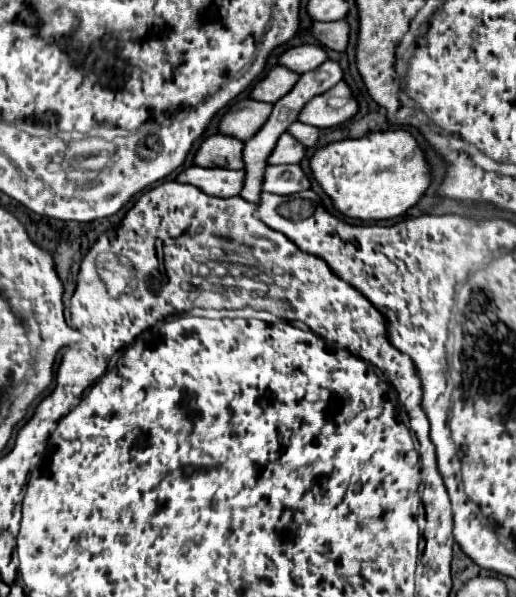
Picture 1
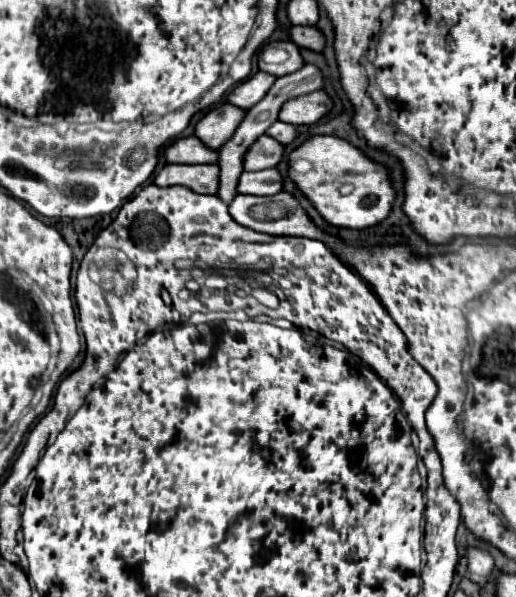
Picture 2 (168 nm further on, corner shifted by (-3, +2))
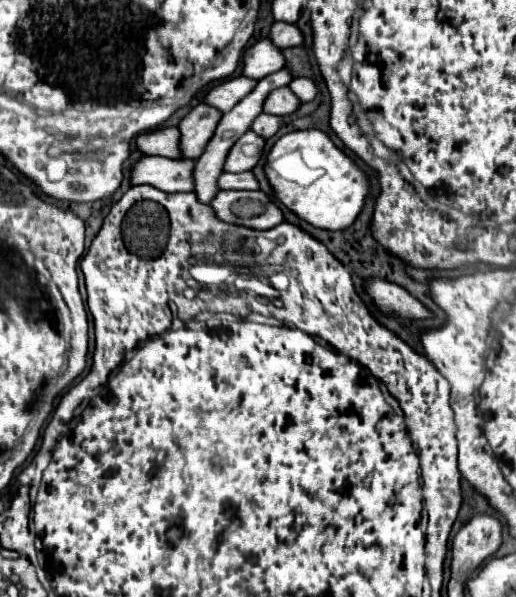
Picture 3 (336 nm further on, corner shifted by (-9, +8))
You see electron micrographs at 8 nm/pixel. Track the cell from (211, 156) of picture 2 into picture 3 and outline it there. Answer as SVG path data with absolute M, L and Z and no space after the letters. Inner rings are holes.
M160 128L154 132L146 132L136 136L136 148L146 156L164 156L164 158L180 158L178 150L178 128Z

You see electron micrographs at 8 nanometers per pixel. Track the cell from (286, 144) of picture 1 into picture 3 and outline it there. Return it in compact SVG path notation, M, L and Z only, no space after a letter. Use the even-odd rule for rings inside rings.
M252 130L244 132L240 140L230 148L228 160L224 162L224 172L246 172L260 160L264 148L264 138L254 134Z

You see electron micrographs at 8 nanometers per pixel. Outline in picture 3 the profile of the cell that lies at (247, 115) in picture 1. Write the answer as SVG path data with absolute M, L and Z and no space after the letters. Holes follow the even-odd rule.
M206 104L194 106L178 124L180 130L180 158L198 158L206 142L212 138L212 132L216 130L216 124L220 120L222 112L216 108L210 108Z

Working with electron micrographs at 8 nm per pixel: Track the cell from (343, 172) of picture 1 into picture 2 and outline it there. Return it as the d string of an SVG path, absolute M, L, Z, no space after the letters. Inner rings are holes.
M314 136L290 154L290 174L298 188L316 204L322 218L342 228L370 228L380 224L396 202L388 168L376 164L360 148L338 136Z

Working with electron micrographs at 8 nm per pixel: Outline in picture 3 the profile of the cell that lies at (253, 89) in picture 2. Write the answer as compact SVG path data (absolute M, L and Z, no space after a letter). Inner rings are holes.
M244 76L224 80L204 96L204 104L220 112L230 112L254 86L256 86L256 80L244 78Z

